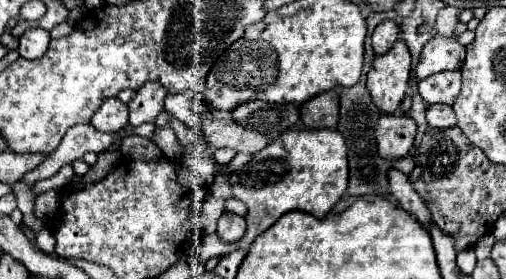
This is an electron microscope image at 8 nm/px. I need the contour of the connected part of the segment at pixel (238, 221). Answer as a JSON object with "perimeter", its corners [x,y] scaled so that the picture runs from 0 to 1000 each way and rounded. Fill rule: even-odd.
{"perimeter":[[[443,763],[435,785],[431,785],[431,821],[427,821],[431,849],[443,864],[443,871],[470,871],[482,835],[486,835],[486,792],[482,778],[474,771],[462,771],[462,763]]]}

